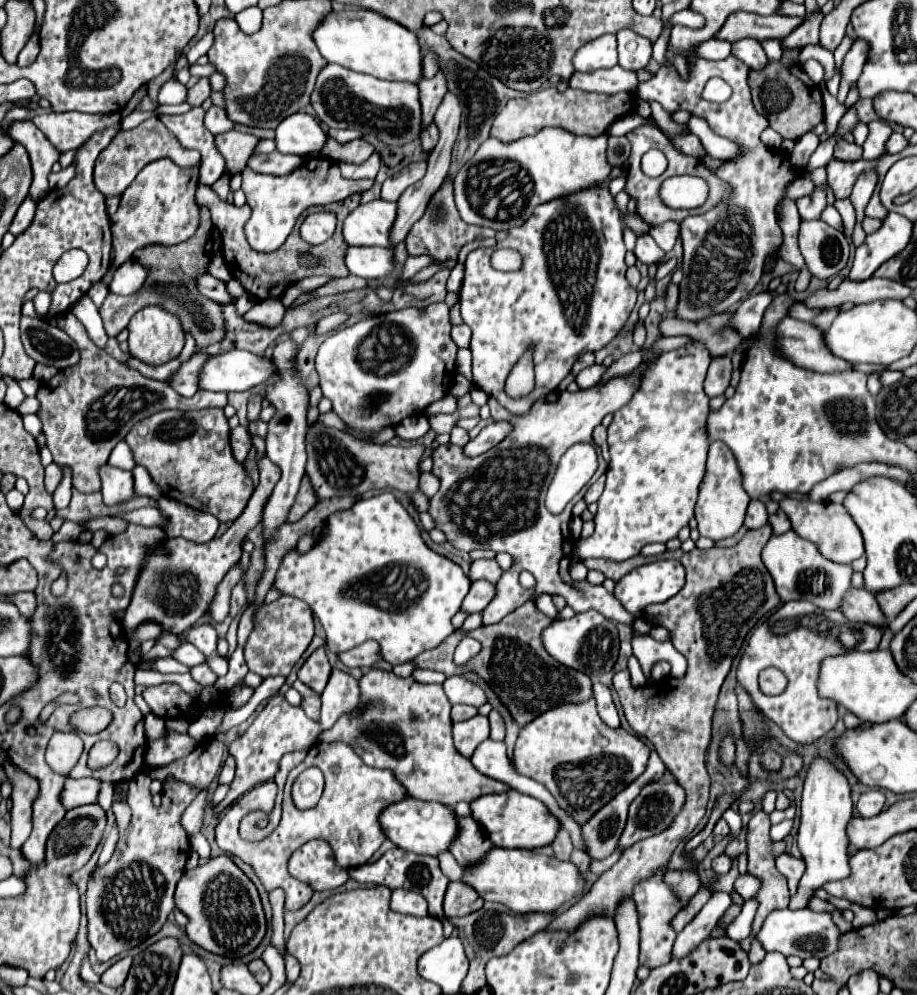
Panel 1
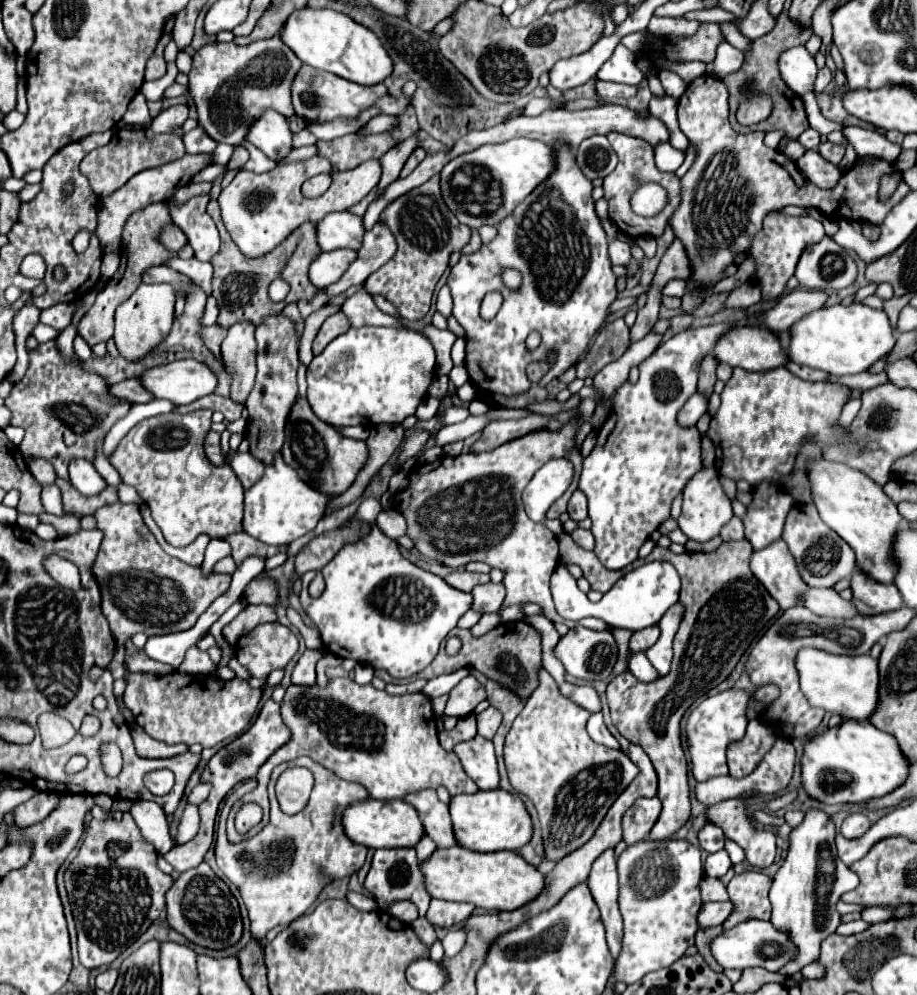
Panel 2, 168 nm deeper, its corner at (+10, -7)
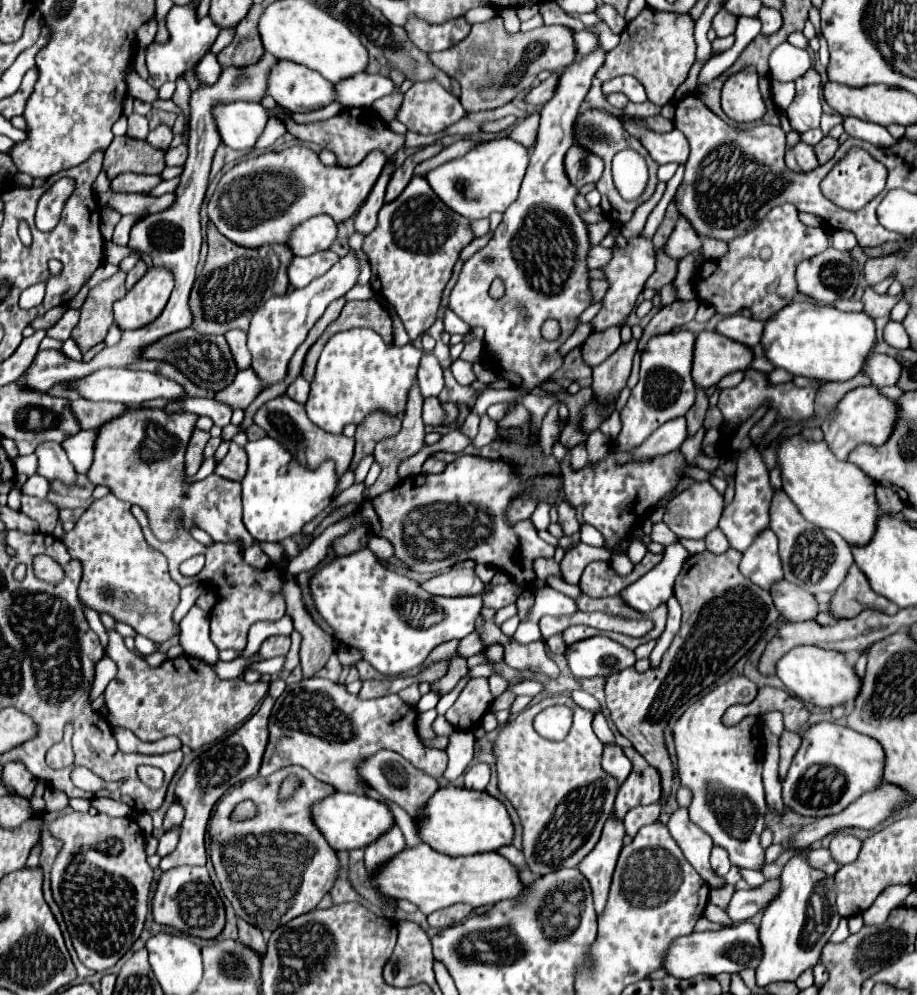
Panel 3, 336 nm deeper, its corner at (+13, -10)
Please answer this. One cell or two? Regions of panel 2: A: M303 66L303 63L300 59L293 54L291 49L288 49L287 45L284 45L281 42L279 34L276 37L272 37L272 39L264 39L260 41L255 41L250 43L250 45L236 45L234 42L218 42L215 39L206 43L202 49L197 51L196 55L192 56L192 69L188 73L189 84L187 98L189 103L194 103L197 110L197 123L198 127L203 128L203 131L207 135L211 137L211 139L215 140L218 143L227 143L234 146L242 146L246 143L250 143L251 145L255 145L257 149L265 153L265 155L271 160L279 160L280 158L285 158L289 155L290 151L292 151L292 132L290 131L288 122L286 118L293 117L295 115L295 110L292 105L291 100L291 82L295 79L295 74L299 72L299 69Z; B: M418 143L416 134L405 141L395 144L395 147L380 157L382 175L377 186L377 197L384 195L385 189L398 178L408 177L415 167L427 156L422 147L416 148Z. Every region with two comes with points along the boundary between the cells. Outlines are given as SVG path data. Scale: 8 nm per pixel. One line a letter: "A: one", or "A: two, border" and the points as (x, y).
A: two, border (286, 117), (274, 109), (264, 109), (250, 124), (245, 135), (246, 141)
B: two, border (416, 148), (405, 159), (398, 175), (399, 177)

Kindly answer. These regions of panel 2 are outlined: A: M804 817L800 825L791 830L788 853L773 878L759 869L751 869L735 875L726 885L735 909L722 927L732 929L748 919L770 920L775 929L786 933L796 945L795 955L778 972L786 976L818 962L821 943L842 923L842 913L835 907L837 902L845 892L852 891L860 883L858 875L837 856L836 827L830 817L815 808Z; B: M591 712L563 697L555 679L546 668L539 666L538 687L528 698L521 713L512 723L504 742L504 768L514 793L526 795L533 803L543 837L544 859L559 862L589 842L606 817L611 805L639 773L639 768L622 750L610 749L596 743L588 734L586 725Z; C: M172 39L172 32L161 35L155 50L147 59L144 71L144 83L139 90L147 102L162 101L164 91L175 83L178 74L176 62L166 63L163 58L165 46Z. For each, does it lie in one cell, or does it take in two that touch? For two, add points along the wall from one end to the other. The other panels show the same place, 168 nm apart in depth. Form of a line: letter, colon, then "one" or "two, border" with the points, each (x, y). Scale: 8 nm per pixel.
A: two, border (772, 878), (772, 883), (767, 893), (771, 908), (770, 919)
B: one
C: two, border (166, 63), (165, 72), (161, 76), (153, 80), (144, 80)

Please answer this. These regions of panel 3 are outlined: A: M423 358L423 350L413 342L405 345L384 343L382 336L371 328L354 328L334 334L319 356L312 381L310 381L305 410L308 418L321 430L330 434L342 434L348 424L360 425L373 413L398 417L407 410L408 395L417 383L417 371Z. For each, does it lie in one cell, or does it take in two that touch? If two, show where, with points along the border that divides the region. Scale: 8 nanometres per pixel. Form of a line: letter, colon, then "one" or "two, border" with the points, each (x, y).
A: one

